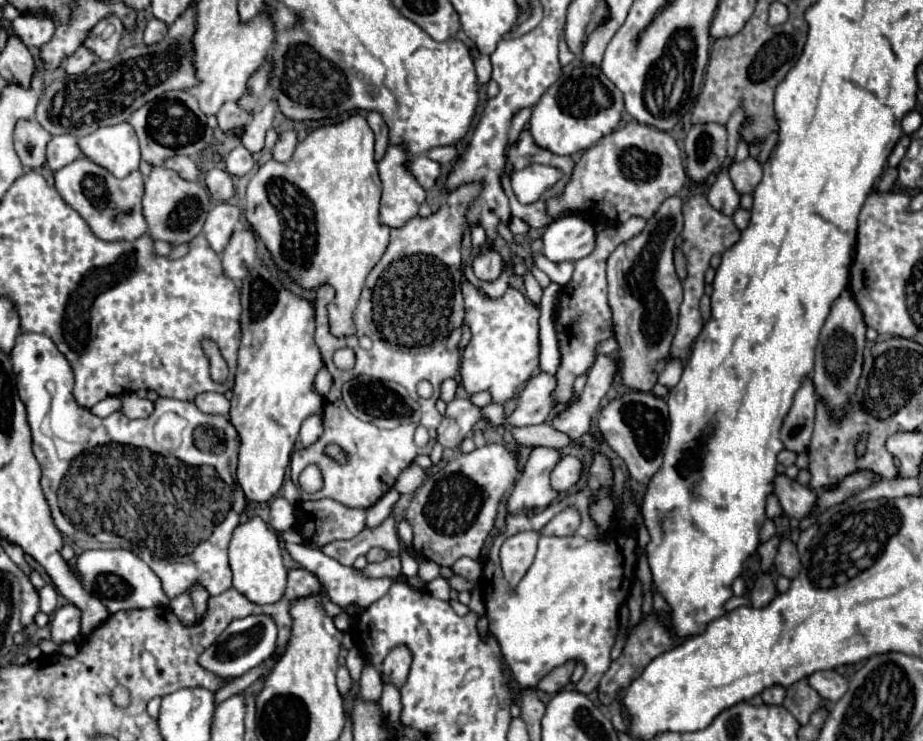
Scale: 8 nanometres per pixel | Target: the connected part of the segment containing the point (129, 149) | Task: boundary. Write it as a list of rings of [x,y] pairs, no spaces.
[[[128,122],[102,126],[80,138],[82,154],[104,166],[118,178],[128,176],[140,164],[140,146],[134,128]]]

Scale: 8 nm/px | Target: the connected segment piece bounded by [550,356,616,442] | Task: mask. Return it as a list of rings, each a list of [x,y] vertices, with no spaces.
[[[598,356],[590,374],[588,382],[582,390],[582,394],[574,400],[570,400],[554,418],[552,428],[558,432],[564,432],[570,440],[580,440],[588,430],[592,422],[592,414],[598,412],[602,406],[602,398],[606,396],[612,378],[616,374],[616,362],[608,356]]]

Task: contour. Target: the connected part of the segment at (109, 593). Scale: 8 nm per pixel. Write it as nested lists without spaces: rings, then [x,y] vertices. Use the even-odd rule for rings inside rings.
[[[84,550],[74,560],[74,572],[80,576],[84,590],[98,598],[112,614],[118,610],[166,606],[170,600],[160,586],[160,578],[128,550]]]

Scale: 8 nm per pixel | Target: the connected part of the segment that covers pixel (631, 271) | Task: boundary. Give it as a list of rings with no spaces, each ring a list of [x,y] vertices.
[[[670,196],[646,222],[646,228],[628,242],[622,242],[608,258],[608,302],[612,308],[614,340],[618,342],[618,372],[622,376],[622,382],[632,390],[650,392],[658,382],[658,376],[666,368],[666,362],[670,360],[670,346],[676,334],[678,308],[682,302],[682,282],[678,280],[674,268],[674,242],[680,236],[682,226],[682,200],[680,196]]]

